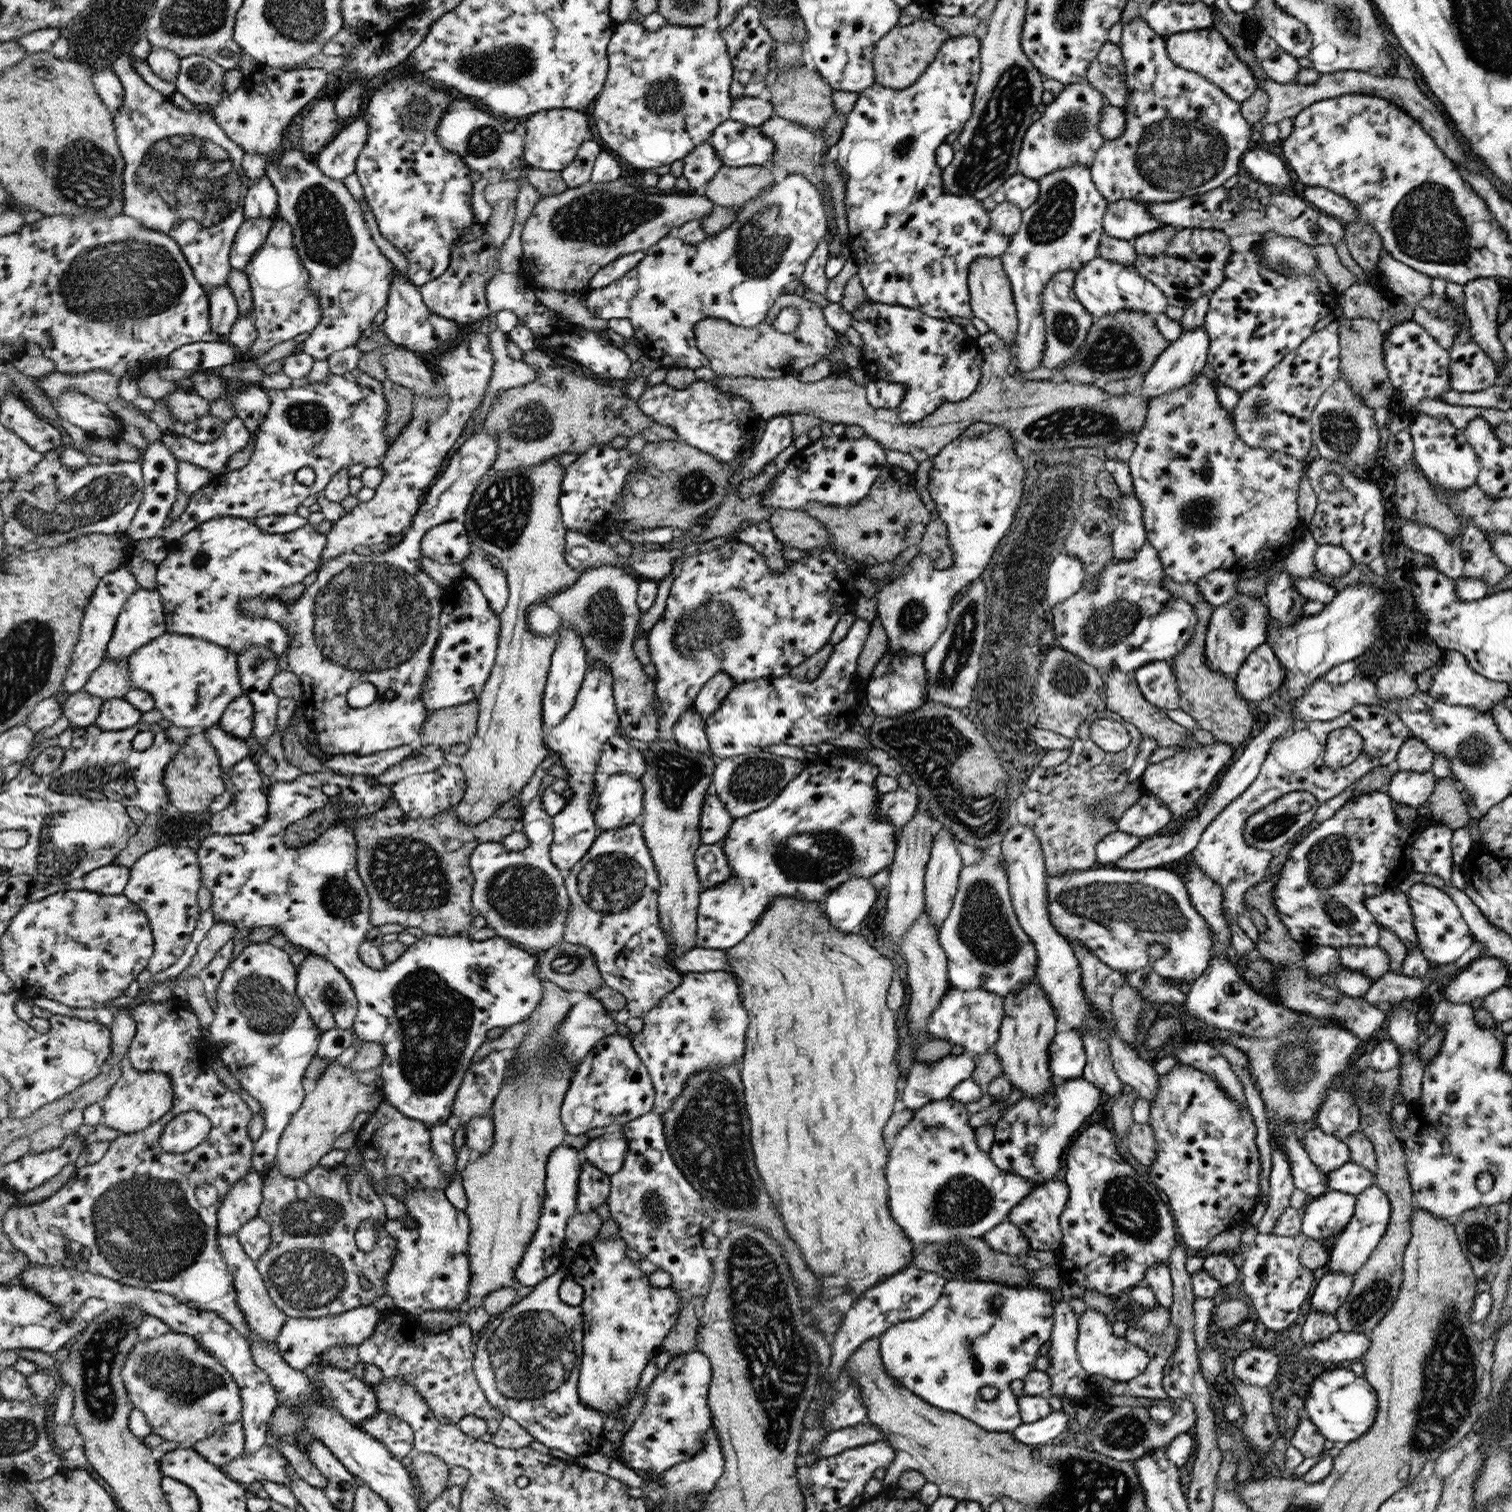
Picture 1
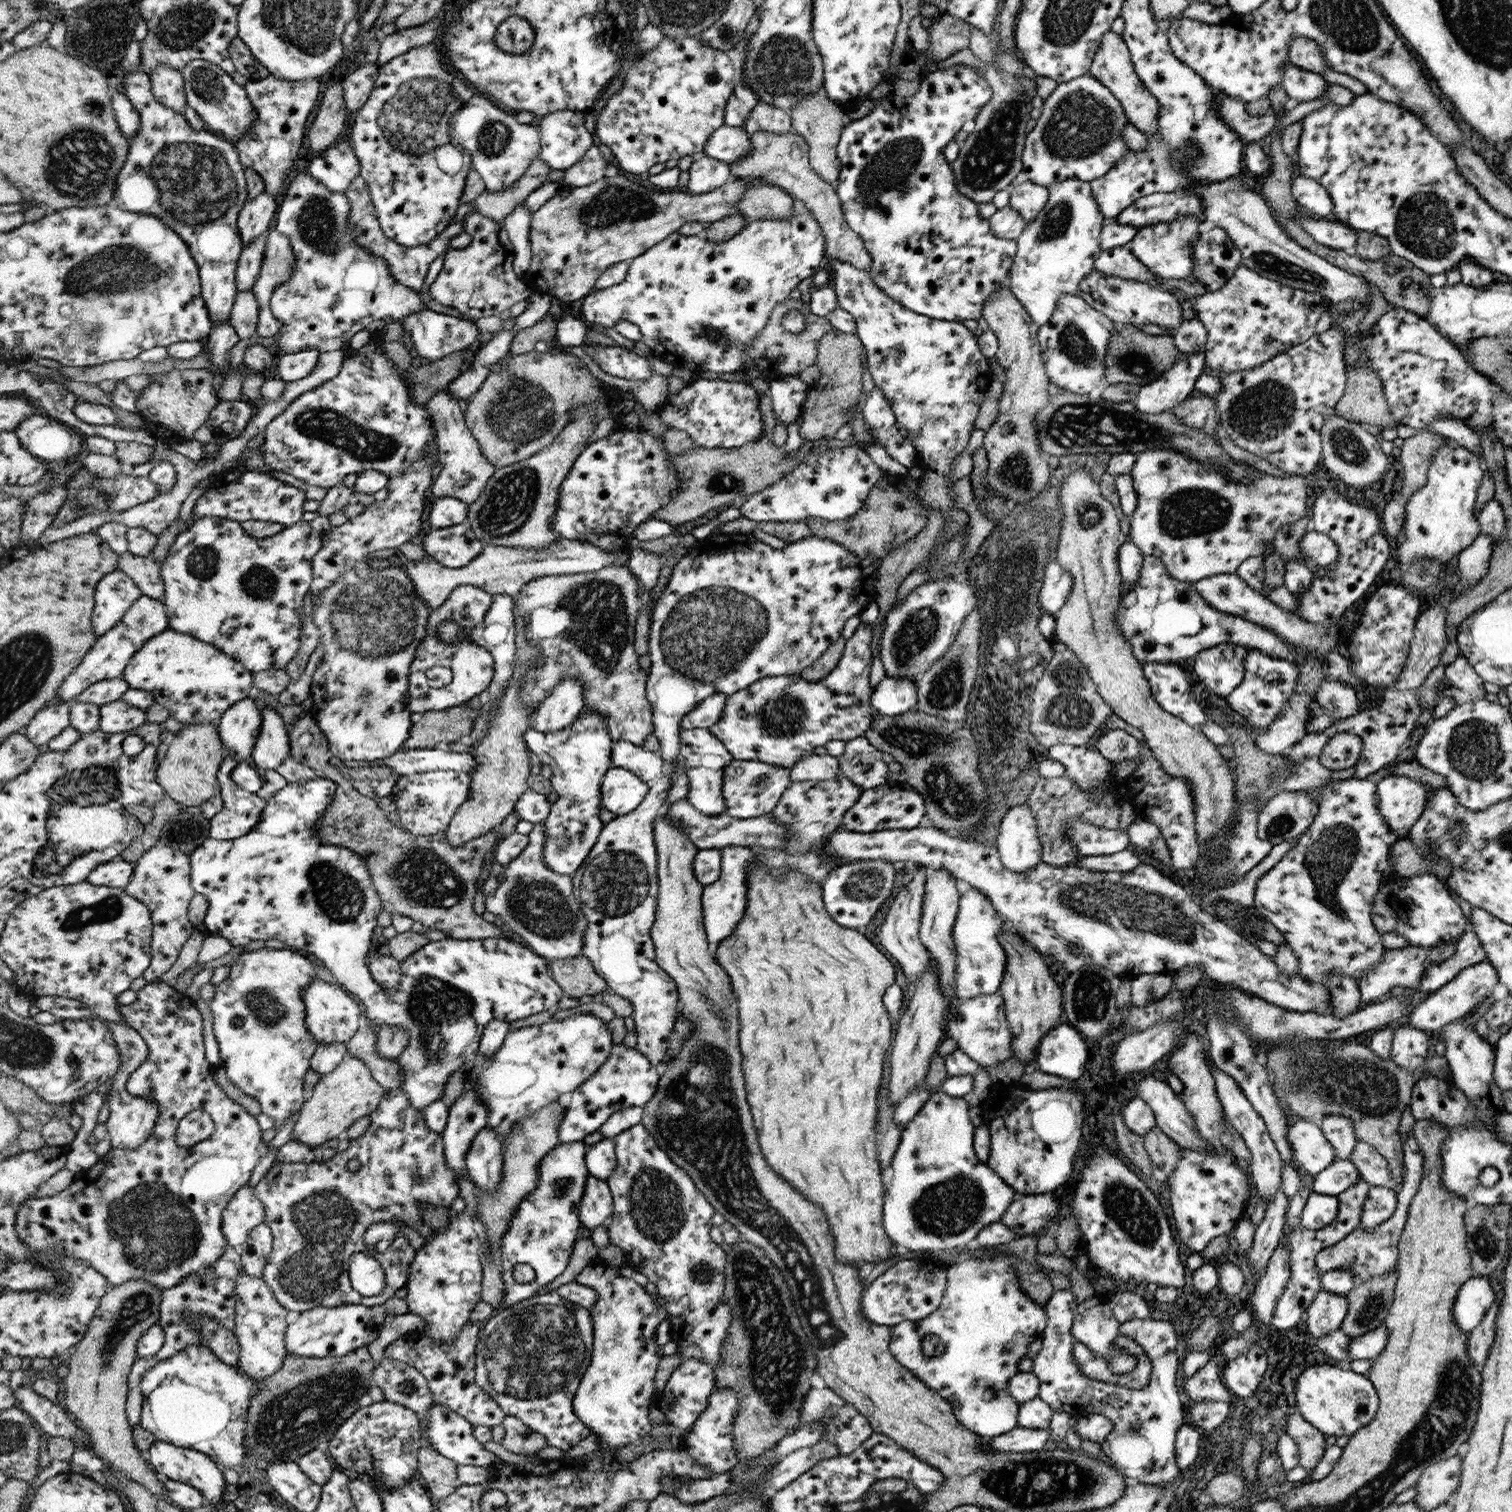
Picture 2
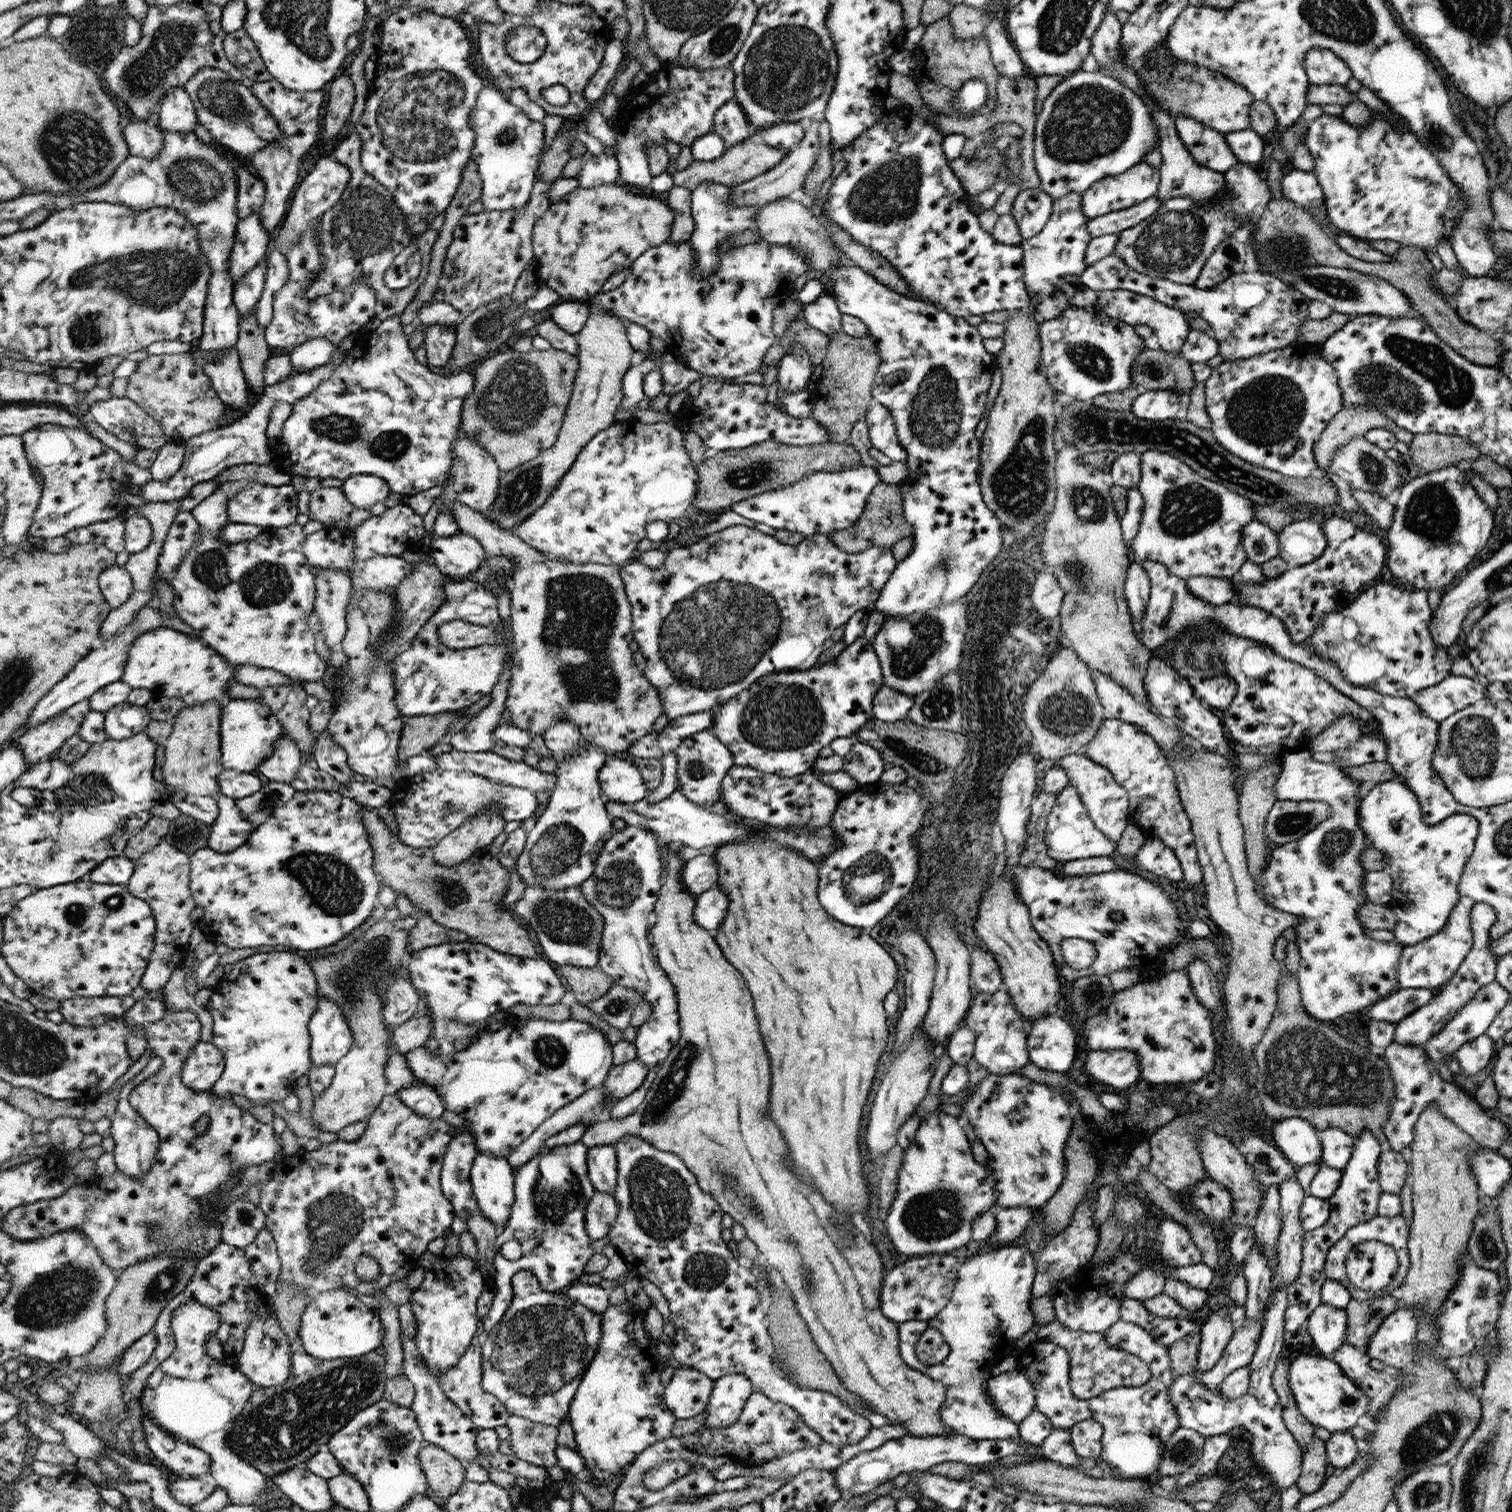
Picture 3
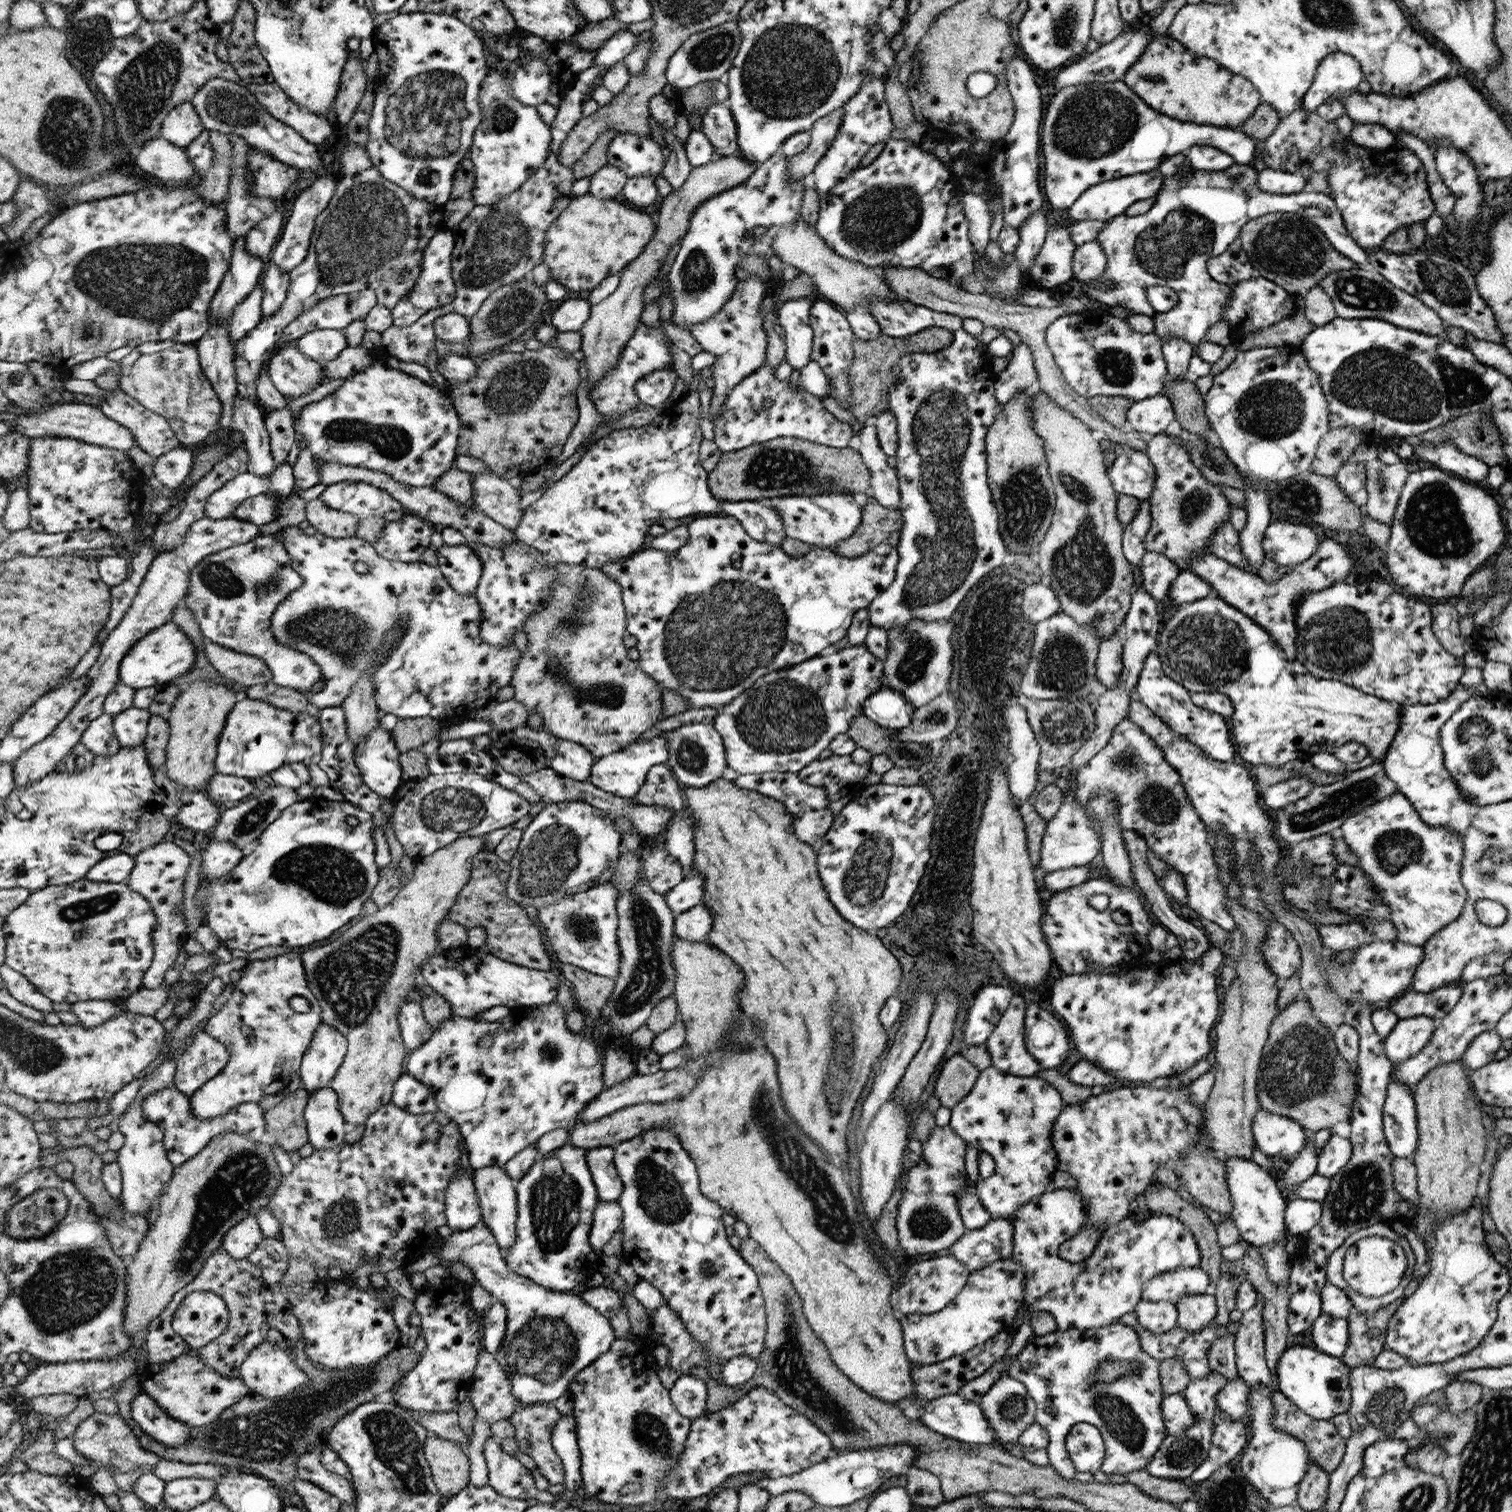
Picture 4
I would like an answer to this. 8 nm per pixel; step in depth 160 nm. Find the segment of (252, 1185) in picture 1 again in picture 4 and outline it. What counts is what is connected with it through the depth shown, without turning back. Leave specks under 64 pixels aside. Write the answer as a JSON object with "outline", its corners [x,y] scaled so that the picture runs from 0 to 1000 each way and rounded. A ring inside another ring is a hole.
{"outline":[[[169,804],[163,805],[157,808],[154,813],[149,817],[146,825],[147,825],[153,832],[163,832],[165,829],[175,820],[175,815]]]}

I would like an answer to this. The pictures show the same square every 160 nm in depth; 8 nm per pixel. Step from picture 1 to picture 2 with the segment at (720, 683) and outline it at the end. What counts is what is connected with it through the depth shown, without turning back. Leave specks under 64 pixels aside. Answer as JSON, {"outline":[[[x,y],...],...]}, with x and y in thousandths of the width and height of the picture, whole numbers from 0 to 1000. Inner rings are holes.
{"outline":[[[474,458],[472,460],[466,462],[458,472],[453,474],[450,478],[450,483],[460,483],[461,481],[468,482],[474,479],[479,471],[481,463],[481,461],[478,458]]]}

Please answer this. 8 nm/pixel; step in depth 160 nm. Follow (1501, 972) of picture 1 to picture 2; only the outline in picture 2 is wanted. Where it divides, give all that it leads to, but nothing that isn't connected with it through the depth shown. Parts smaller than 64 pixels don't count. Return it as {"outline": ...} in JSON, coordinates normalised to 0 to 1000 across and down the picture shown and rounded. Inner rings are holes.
{"outline":[[[984,636],[972,638],[971,640],[966,642],[954,653],[946,656],[942,661],[933,669],[931,673],[928,676],[940,681],[944,684],[951,684],[953,680],[965,673],[968,673],[970,669],[978,665],[983,659],[987,658],[987,655],[991,650],[991,647],[989,641]]]}

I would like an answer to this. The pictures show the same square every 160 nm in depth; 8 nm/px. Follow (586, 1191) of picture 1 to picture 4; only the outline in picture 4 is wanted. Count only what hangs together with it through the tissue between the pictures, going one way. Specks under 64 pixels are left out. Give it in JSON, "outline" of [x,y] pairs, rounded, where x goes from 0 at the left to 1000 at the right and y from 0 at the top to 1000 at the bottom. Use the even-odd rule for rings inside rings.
{"outline":[[[396,794],[395,800],[393,800],[392,812],[390,815],[390,821],[396,830],[398,825],[403,821],[403,819],[410,813],[411,804],[412,802],[409,794]]]}

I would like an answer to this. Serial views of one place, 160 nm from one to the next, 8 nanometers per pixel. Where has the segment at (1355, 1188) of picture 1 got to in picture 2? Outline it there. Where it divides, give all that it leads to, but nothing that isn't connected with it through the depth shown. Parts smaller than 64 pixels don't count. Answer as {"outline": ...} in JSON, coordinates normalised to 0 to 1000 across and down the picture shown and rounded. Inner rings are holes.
{"outline":[[[884,767],[874,775],[866,780],[869,788],[885,791],[899,781],[899,776],[893,767]]]}

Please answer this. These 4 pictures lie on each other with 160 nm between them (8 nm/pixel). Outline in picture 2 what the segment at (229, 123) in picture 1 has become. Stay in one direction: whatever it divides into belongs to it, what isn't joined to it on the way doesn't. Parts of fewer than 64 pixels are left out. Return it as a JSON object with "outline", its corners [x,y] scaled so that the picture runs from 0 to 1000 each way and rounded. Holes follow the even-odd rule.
{"outline":[[[179,48],[176,52],[165,53],[161,57],[170,77],[165,87],[163,87],[157,93],[155,93],[155,97],[161,110],[171,114],[175,120],[175,127],[181,129],[185,135],[189,124],[188,120],[190,119],[190,115],[195,114],[194,106],[201,94],[201,86],[204,78],[210,67],[212,53],[212,52],[208,52],[192,54],[183,52]]]}

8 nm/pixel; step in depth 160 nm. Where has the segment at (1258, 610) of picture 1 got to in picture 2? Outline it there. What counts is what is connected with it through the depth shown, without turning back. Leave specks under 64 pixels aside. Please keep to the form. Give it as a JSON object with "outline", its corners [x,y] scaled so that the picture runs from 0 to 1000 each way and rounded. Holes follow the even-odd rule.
{"outline":[[[806,426],[790,434],[788,444],[796,452],[797,458],[803,462],[811,464],[812,460],[821,452],[825,432],[825,428]]]}

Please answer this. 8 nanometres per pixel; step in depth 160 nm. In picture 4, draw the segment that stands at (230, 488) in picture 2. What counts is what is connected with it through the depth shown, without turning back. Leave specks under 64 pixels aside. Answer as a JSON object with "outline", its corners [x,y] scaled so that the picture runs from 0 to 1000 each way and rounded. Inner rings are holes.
{"outline":[[[171,327],[164,329],[161,332],[157,335],[153,342],[160,343],[161,345],[167,345],[173,349],[177,345],[180,345],[184,343],[185,335],[179,328]]]}

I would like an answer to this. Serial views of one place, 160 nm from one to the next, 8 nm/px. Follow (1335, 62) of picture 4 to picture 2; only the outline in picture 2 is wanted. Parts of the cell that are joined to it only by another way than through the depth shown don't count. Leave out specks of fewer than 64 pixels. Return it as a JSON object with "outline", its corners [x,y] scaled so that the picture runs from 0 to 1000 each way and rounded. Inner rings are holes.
{"outline":[[[856,24],[852,32],[853,41],[861,46],[875,49],[880,45],[878,43],[872,29],[863,24]]]}

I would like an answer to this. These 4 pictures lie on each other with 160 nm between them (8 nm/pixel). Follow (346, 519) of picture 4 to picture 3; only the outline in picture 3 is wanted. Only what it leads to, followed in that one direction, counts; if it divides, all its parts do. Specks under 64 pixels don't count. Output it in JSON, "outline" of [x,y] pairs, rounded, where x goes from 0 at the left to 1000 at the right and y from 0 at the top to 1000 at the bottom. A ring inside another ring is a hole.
{"outline":[[[210,322],[205,327],[204,343],[210,344],[216,349],[223,348],[233,339],[233,333],[224,322]]]}

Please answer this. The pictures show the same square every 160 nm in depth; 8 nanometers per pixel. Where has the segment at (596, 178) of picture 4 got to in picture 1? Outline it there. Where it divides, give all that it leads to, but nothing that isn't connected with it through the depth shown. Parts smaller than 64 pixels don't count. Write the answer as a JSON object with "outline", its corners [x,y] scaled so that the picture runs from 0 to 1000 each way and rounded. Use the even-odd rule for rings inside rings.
{"outline":[[[387,93],[382,99],[382,104],[374,112],[370,113],[376,124],[382,124],[391,120],[394,106],[399,99],[394,93]]]}

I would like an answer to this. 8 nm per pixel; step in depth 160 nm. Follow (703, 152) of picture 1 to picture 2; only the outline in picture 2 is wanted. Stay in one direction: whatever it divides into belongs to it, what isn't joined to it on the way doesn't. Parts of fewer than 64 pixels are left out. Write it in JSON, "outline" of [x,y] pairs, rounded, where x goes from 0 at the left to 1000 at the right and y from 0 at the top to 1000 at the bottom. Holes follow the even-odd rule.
{"outline":[[[465,102],[460,104],[455,114],[456,120],[452,126],[456,129],[470,128],[484,118],[483,108]]]}

